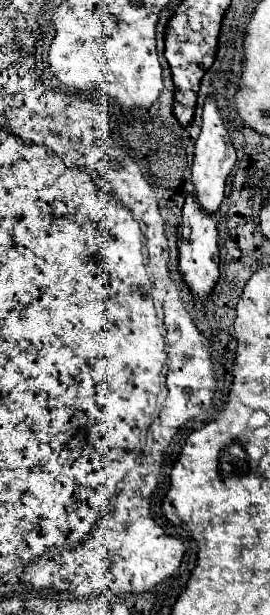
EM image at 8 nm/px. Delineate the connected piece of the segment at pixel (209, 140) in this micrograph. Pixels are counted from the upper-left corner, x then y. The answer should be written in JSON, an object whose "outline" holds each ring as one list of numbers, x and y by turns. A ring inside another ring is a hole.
{"outline":[[213,106,213,110,205,108,203,110,201,134,199,134,199,140,195,144,195,160,193,160,193,166,191,166,191,170,193,170,191,182,193,182,195,198,207,214,217,212,217,208,223,200,223,194,225,194,225,180,227,180,229,172,233,170,233,166,235,166,235,148,229,142,229,136,227,136,227,130,225,130,223,122,221,122,219,110,215,106]]}

